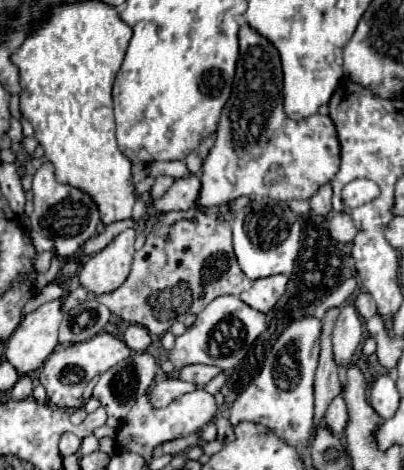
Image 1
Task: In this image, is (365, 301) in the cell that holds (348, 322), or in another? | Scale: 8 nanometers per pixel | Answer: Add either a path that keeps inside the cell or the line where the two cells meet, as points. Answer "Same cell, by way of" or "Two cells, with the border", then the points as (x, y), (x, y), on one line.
Two cells, with the border (351, 300), (353, 302), (353, 305), (357, 308), (358, 314), (360, 314), (360, 316), (363, 318), (363, 321), (365, 321)

